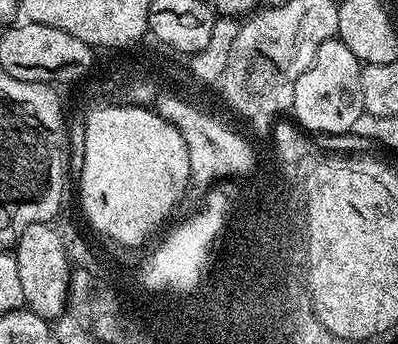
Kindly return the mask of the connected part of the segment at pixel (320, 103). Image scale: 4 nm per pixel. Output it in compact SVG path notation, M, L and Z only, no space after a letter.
M338 36L330 37L321 47L317 47L317 55L313 55L313 63L297 79L297 87L293 87L293 103L290 112L295 113L294 120L308 134L350 134L359 117L364 116L361 99L361 63L349 47L340 41Z

